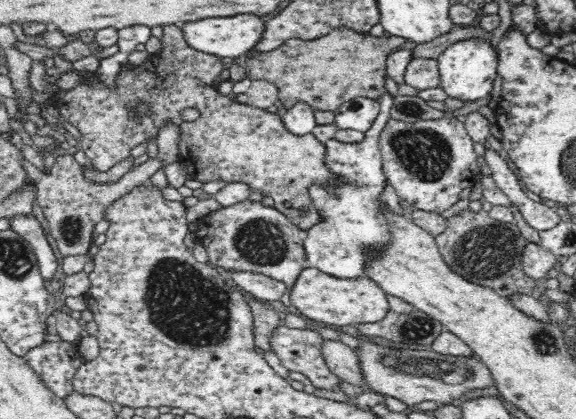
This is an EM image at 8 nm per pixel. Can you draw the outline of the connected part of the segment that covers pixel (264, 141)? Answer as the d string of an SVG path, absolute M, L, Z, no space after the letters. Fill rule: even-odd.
M165 25L162 28L161 52L150 55L141 65L125 63L115 77L113 85L105 85L97 72L83 71L85 73L82 79L79 79L74 88L65 89L48 101L58 109L59 117L81 132L83 139L79 142L80 148L91 160L93 167L102 172L109 171L120 161L129 158L131 149L141 143L148 145L151 139L156 142L163 127L175 125L180 132L180 139L177 141L177 162L187 172L187 179L195 179L203 184L211 181L245 183L251 188L251 192L271 197L273 208L284 213L286 218L306 233L314 225L321 223L324 217L315 207L310 189L313 186L336 188L342 184L340 177L326 164L326 144L318 141L313 133L293 134L285 128L282 117L278 114L267 112L249 102L238 102L229 98L228 94L221 93L218 85L224 70L223 59L193 50L185 40L181 25ZM140 103L146 105L147 113L141 114L141 110L138 110ZM183 109L197 109L199 118L191 123L183 121L179 114Z

